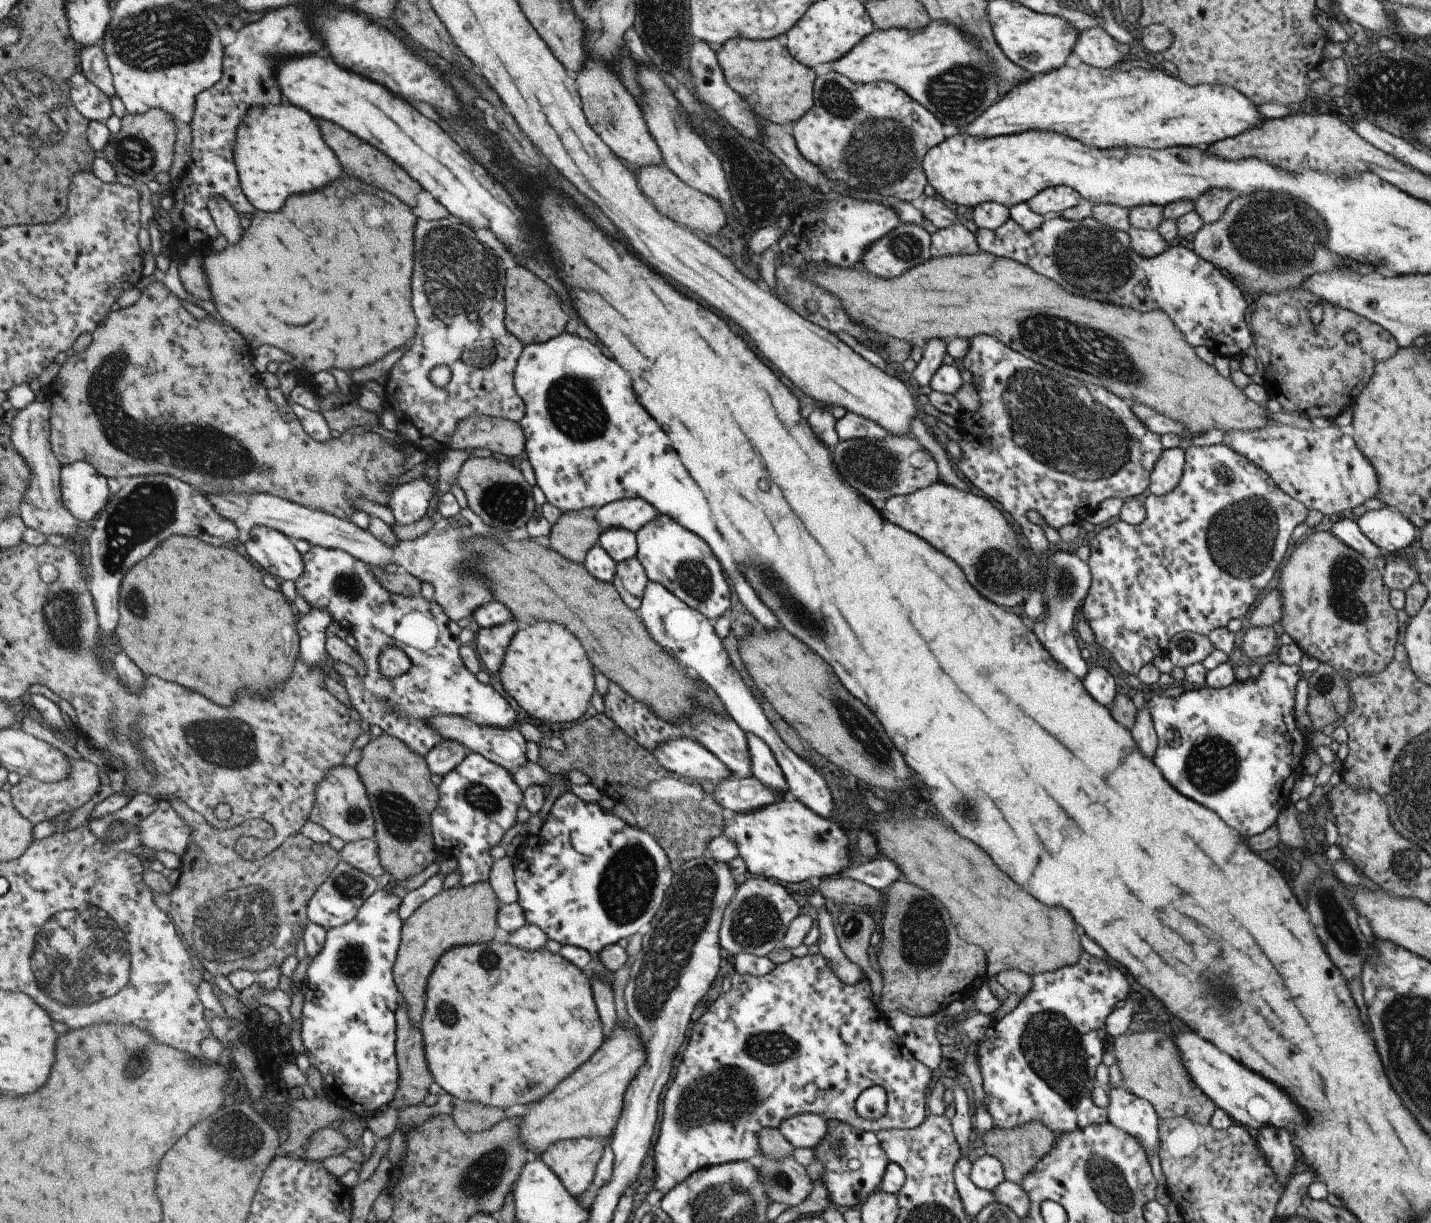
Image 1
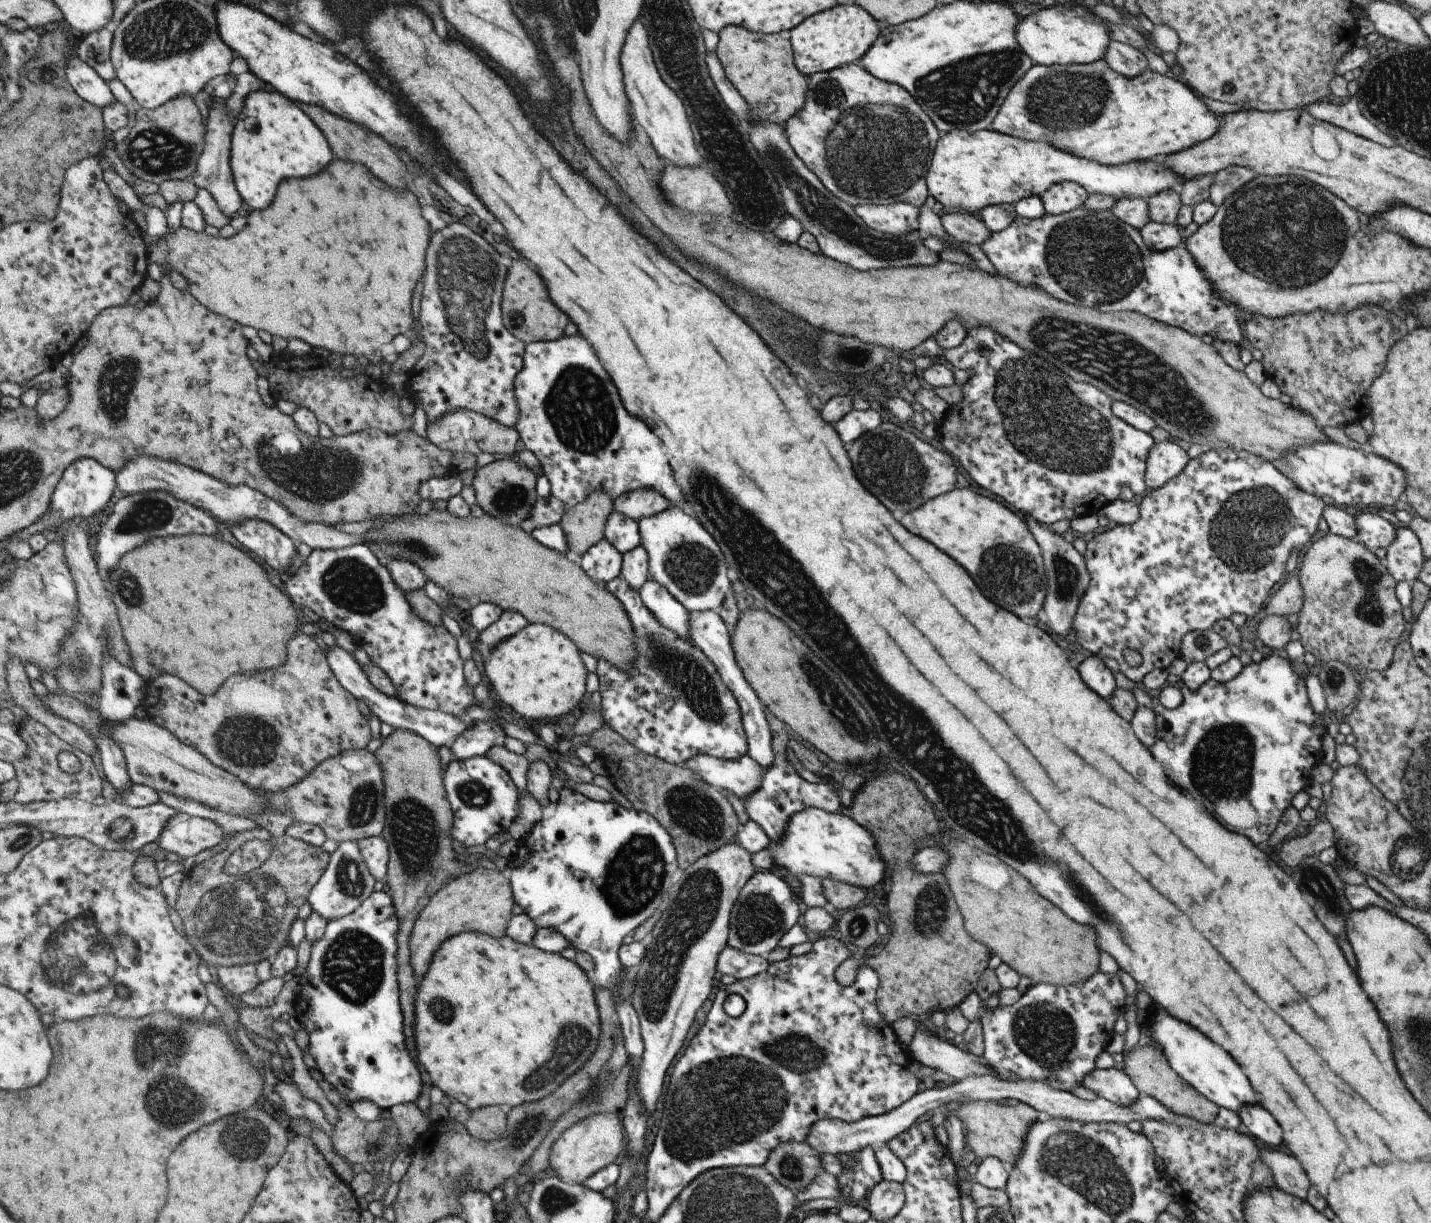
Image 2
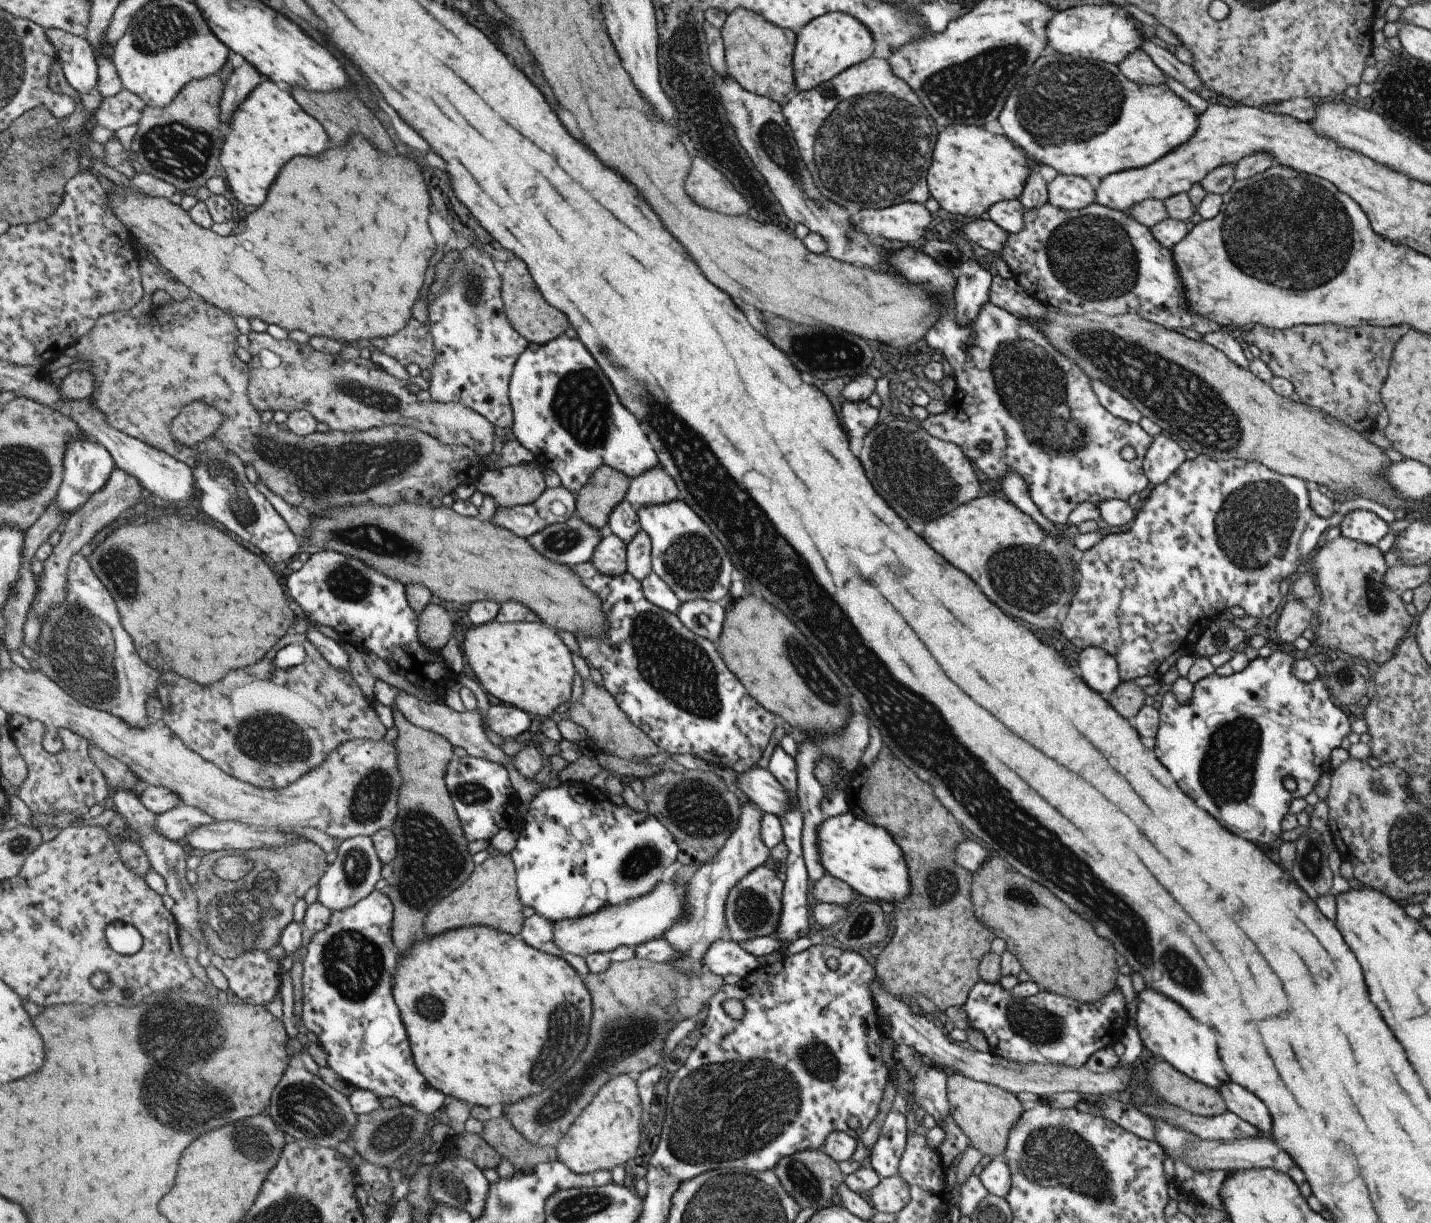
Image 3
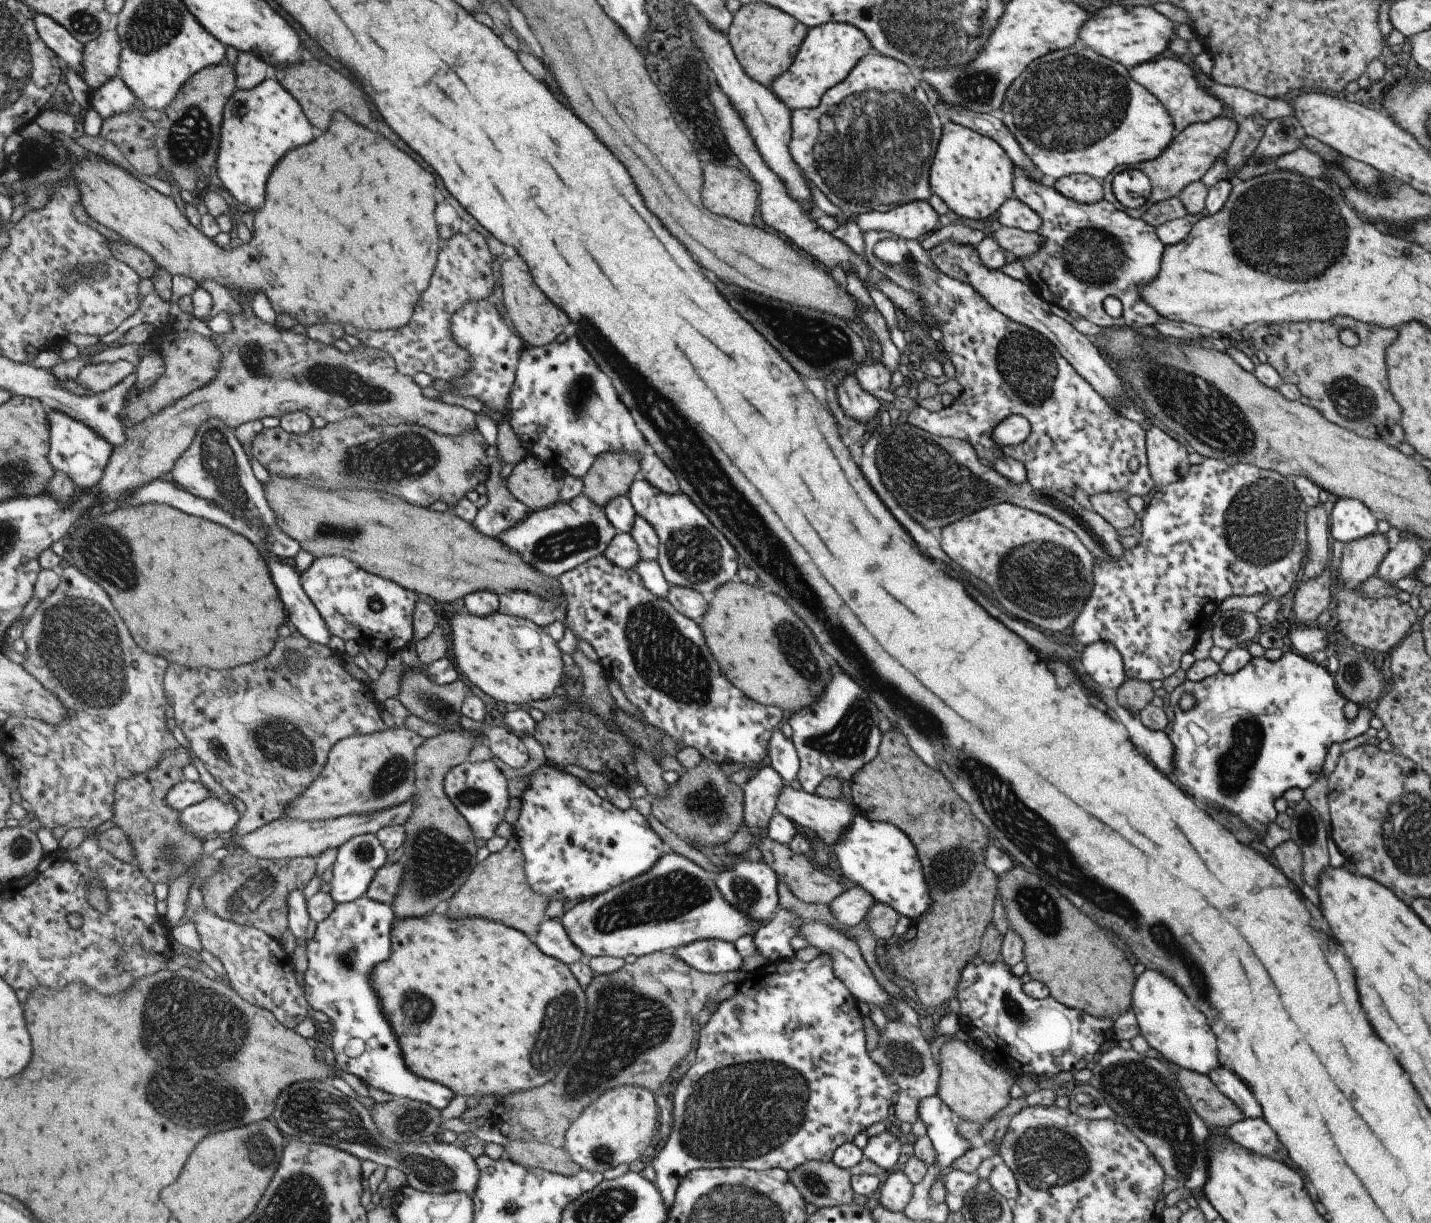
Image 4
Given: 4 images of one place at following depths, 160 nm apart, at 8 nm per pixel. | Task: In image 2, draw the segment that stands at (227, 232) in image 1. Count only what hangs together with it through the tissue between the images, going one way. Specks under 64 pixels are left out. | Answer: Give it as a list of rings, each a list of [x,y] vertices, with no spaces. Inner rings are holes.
[[[217,97],[209,108],[208,123],[206,124],[208,126],[206,147],[198,160],[198,172],[189,180],[195,181],[200,189],[210,190],[217,199],[224,215],[227,215],[231,220],[231,218],[236,216],[237,210],[243,206],[244,200],[236,187],[235,177],[230,165],[236,120],[234,120],[232,114],[228,111],[228,106],[226,105],[228,100],[229,98],[223,99]]]

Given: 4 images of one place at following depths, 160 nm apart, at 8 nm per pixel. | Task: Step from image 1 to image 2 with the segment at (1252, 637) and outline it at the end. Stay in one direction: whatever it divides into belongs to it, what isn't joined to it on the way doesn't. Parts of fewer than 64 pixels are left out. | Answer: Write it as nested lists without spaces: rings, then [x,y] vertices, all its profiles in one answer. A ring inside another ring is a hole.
[[[1266,615],[1258,622],[1256,637],[1269,650],[1281,650],[1290,641],[1289,633],[1294,628],[1293,622],[1293,619],[1283,615]]]

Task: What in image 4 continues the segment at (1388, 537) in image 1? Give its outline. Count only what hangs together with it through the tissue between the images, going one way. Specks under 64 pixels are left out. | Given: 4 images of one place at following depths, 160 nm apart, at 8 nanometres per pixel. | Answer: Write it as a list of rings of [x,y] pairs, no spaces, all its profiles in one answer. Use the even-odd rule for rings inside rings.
[[[1339,499],[1328,506],[1329,533],[1342,543],[1370,536],[1377,532],[1377,520],[1361,503],[1354,499]]]

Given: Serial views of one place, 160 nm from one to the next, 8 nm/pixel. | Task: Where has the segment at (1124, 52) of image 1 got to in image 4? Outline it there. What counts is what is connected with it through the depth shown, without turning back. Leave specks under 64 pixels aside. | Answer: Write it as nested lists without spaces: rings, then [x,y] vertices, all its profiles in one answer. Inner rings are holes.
[[[1169,58],[1154,59],[1128,70],[1131,80],[1143,86],[1166,109],[1169,114],[1175,134],[1182,132],[1187,126],[1194,123],[1207,123],[1216,117],[1234,119],[1234,113],[1217,97],[1210,95],[1192,73],[1192,69],[1181,60]]]

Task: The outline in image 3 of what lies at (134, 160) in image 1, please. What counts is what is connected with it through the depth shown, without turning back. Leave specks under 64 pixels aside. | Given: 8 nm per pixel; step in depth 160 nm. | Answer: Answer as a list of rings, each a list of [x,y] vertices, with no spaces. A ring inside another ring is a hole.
[[[217,73],[191,81],[167,106],[146,106],[130,146],[145,172],[171,183],[179,191],[205,187],[220,173],[224,135],[230,129],[222,121],[221,101],[225,89]]]

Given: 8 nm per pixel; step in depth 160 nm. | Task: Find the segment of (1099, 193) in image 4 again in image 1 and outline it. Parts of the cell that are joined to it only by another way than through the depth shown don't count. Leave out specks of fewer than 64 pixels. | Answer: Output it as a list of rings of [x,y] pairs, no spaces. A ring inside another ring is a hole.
[[[1053,186],[1037,192],[1033,198],[1029,198],[1025,204],[1035,214],[1051,214],[1057,212],[1059,215],[1063,210],[1076,206],[1081,198],[1075,190],[1067,186]]]

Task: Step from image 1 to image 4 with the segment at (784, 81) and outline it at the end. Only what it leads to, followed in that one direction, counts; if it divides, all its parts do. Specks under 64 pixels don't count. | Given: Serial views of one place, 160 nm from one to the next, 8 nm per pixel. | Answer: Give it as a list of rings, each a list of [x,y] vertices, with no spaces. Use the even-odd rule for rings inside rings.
[[[765,3],[740,5],[732,14],[726,37],[735,58],[746,73],[766,88],[779,73],[785,73],[794,61],[795,53],[805,38],[808,29],[791,15]]]

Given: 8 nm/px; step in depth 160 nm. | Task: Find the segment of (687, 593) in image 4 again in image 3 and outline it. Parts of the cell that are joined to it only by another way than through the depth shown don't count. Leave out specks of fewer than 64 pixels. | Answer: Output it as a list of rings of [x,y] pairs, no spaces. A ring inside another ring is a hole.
[[[705,599],[680,602],[676,615],[685,628],[716,644],[724,617],[722,602]]]

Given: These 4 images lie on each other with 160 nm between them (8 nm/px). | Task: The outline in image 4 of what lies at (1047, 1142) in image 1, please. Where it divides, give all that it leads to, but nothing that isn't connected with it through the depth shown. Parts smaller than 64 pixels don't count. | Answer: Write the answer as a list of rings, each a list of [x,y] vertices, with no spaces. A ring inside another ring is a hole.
[[[949,1036],[939,1048],[936,1062],[939,1069],[936,1096],[956,1119],[982,1125],[1009,1103],[1009,1090],[1015,1078],[1007,1069],[998,1066],[991,1068],[985,1064],[981,1052],[967,1041]]]

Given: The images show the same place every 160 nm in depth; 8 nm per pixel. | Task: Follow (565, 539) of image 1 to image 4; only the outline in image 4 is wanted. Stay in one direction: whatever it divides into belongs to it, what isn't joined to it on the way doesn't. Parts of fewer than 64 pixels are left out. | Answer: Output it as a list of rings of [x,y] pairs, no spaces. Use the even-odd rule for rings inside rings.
[[[629,452],[599,455],[581,479],[583,489],[580,493],[599,508],[617,497],[627,497],[638,472],[639,458],[641,456]]]

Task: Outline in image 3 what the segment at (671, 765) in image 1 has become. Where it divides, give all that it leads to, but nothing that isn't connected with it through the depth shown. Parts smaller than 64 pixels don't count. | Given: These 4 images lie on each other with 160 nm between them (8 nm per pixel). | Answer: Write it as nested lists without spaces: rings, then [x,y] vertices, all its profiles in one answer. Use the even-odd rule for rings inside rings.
[[[753,766],[742,775],[736,775],[737,789],[745,794],[747,803],[755,804],[762,813],[780,817],[792,808],[785,789],[769,771]]]

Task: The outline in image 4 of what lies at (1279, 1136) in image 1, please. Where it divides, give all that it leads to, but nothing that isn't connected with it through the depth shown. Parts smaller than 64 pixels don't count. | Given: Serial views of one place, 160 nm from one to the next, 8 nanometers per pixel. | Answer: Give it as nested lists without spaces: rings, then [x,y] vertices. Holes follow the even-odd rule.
[[[1217,1066],[1207,1074],[1207,1077],[1225,1098],[1229,1098],[1239,1108],[1244,1119],[1255,1119],[1261,1116],[1259,1104],[1253,1100],[1251,1092],[1243,1086],[1243,1082],[1235,1074]]]

